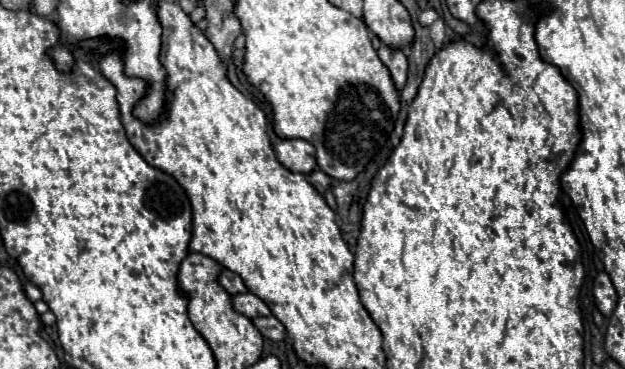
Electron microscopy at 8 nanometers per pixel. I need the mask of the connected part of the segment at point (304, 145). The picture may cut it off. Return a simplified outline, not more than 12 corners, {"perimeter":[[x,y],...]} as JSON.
{"perimeter":[[305,139],[275,145],[279,161],[293,173],[317,169],[315,147]]}

